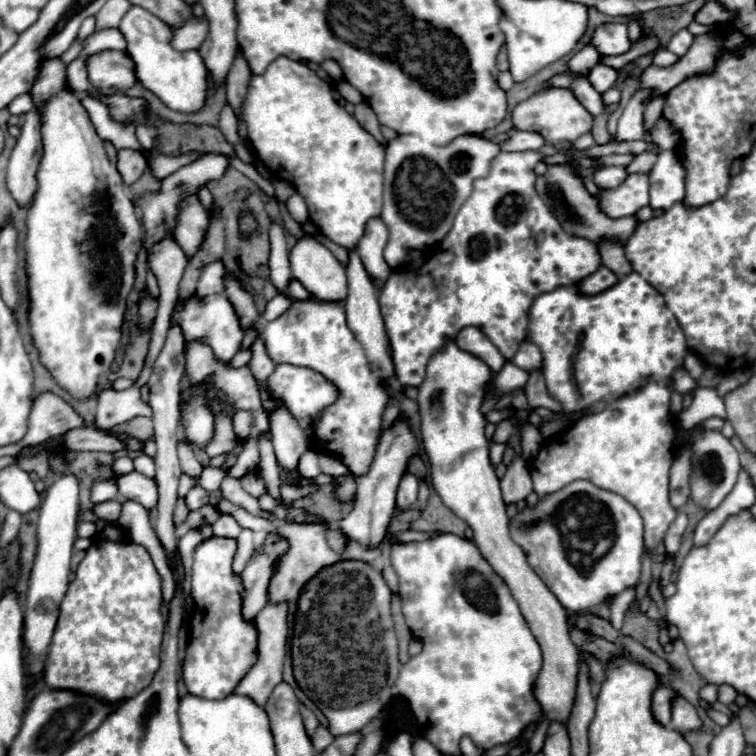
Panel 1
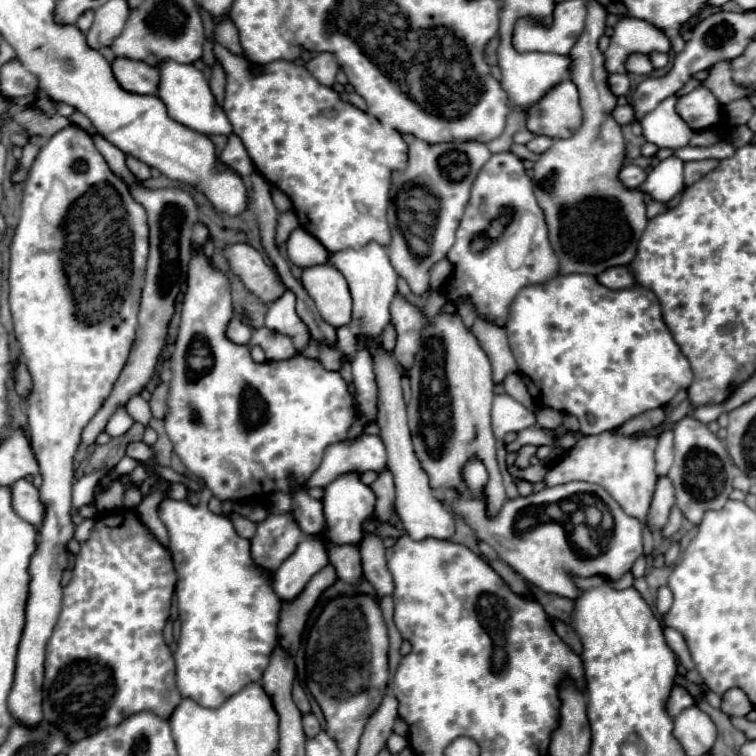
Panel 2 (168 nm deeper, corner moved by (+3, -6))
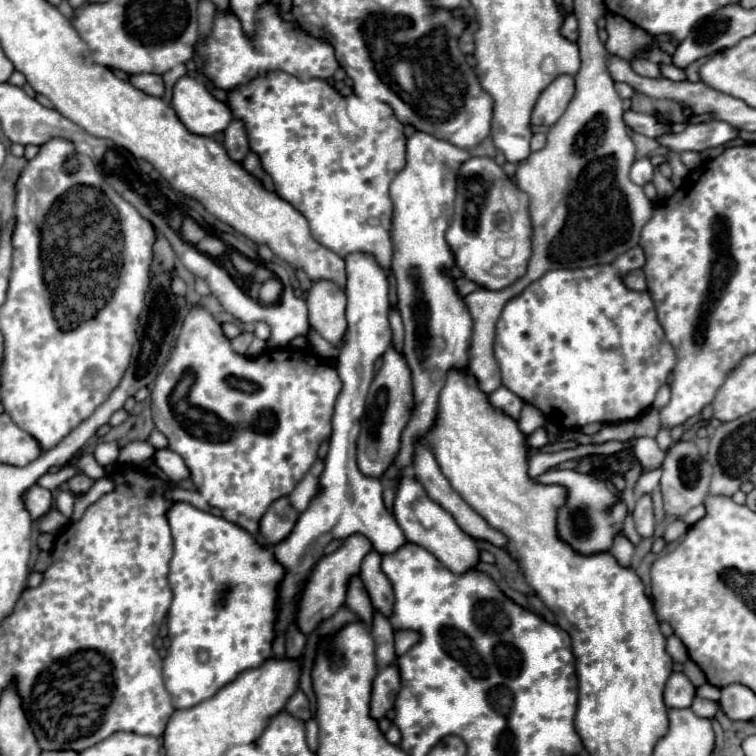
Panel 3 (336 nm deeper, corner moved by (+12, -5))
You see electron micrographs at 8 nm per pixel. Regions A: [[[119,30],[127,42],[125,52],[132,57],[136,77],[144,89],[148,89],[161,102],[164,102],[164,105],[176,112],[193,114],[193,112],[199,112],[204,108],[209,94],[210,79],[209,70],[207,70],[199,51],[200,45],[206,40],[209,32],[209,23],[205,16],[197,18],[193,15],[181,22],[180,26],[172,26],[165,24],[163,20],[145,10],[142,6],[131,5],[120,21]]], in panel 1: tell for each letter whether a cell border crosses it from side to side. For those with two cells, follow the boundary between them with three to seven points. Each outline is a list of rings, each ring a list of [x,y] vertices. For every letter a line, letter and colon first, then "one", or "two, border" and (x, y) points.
A: two, border (169, 25), (169, 41), (173, 47), (178, 50), (198, 51)

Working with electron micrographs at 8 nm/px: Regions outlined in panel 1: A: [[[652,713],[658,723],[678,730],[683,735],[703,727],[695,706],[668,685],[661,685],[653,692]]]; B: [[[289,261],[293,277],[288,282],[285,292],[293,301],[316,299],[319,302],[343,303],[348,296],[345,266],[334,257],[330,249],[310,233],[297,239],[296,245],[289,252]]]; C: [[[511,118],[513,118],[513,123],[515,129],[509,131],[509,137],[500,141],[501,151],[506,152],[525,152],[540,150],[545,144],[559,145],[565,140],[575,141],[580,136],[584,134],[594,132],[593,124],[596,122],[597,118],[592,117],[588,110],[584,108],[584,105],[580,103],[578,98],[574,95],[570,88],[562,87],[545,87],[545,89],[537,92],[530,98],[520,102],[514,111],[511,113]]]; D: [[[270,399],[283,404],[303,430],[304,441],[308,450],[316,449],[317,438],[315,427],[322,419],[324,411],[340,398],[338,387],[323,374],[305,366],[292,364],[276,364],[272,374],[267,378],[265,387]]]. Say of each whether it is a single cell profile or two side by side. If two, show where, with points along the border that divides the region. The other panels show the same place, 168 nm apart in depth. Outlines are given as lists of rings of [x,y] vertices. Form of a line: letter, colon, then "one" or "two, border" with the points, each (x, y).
A: two, border (679, 695), (671, 701), (671, 726)
B: two, border (293, 277), (303, 285), (313, 298)
C: two, border (515, 129), (534, 130), (547, 142)
D: one

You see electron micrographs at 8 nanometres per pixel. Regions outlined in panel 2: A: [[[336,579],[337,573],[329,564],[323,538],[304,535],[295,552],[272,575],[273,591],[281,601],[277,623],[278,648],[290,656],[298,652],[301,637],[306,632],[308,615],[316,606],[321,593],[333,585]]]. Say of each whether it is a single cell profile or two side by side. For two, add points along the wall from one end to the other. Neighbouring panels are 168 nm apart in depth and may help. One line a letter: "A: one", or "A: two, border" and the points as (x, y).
A: two, border (328, 564), (314, 574), (296, 595), (280, 600)

